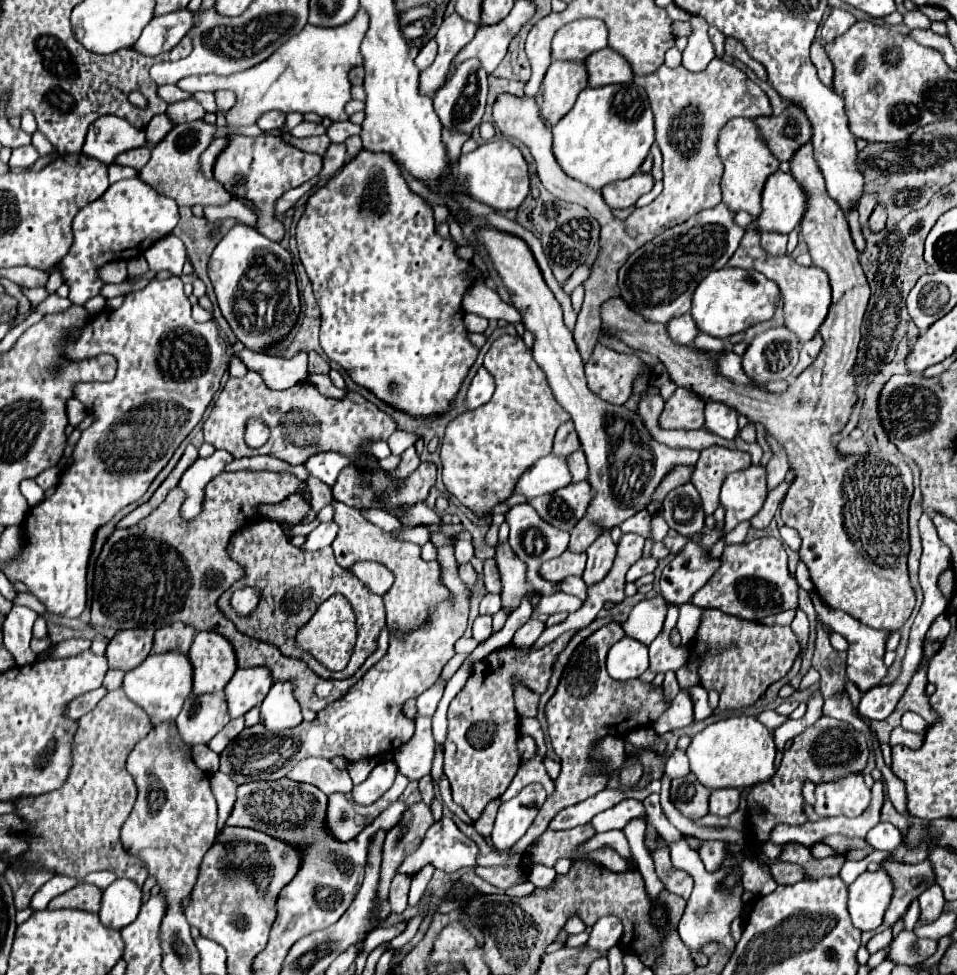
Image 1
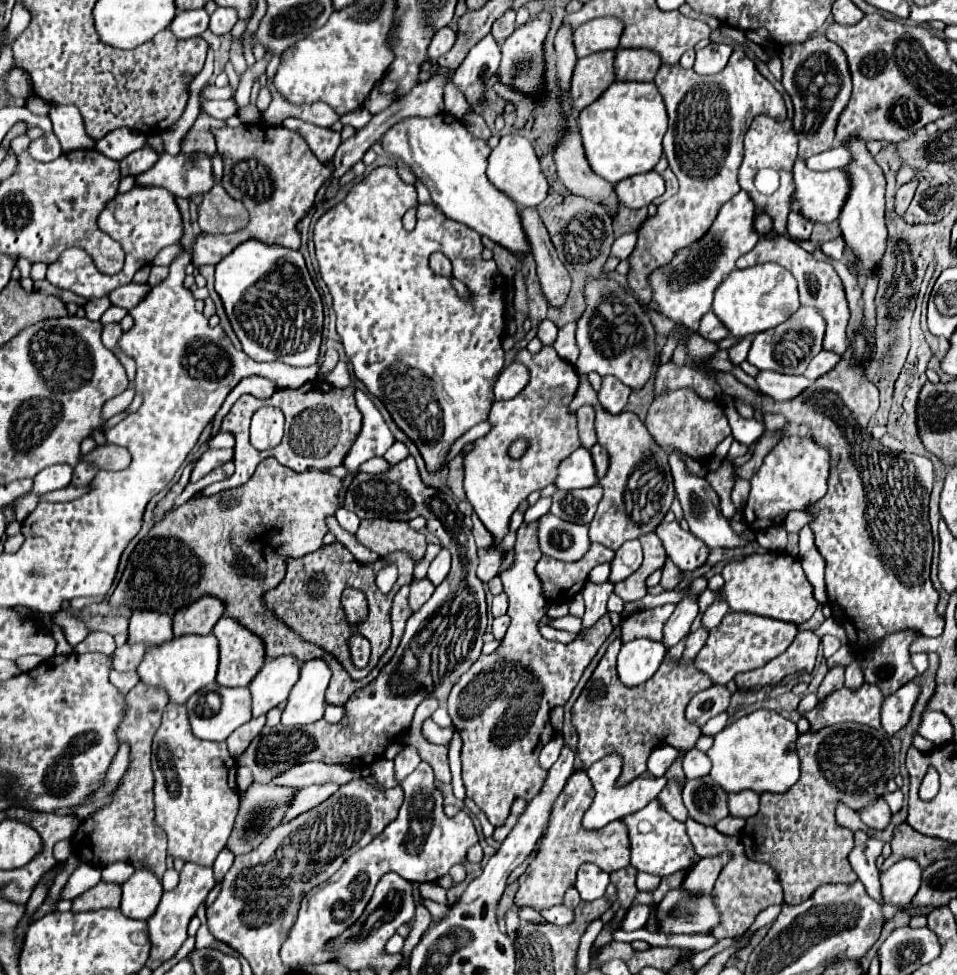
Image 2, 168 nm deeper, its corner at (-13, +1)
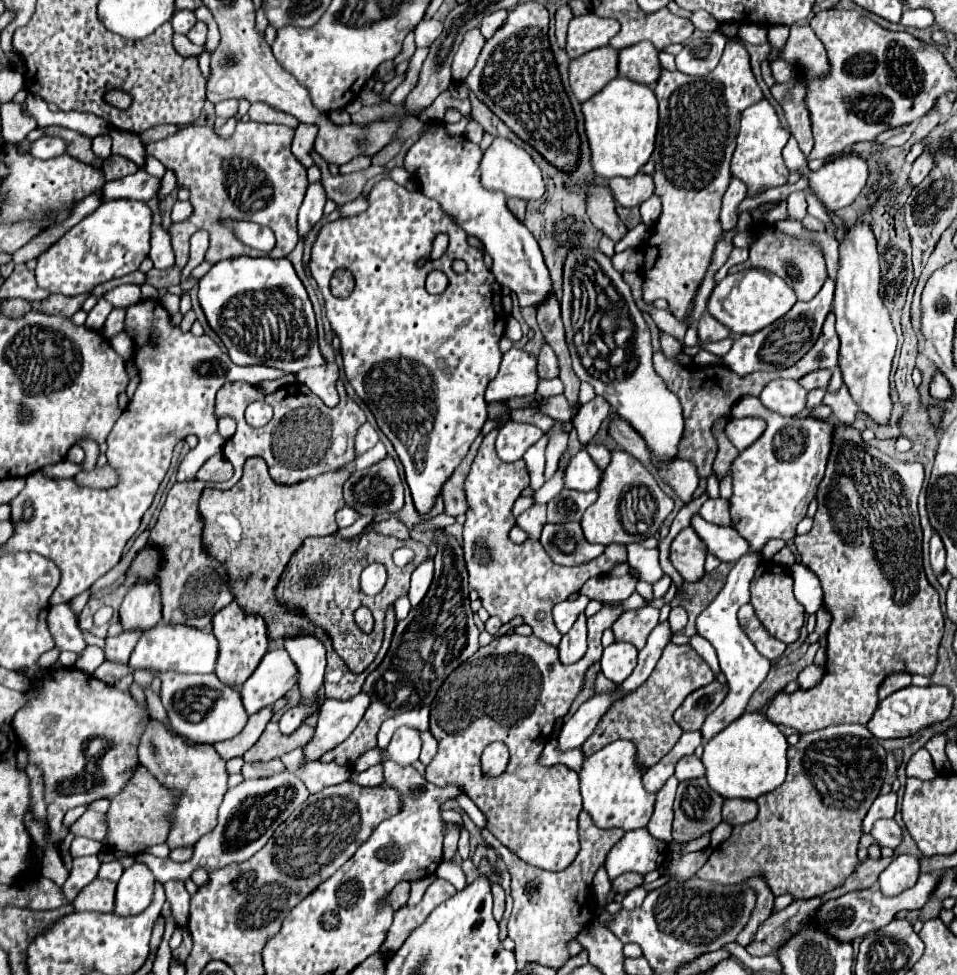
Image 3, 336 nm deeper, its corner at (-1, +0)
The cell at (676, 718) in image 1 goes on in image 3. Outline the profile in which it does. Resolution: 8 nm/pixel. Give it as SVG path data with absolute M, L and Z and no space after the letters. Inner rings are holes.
M717 680L701 686L699 690L691 692L685 702L675 712L675 722L681 726L683 732L699 730L707 714L711 714L727 696L727 684L719 684Z

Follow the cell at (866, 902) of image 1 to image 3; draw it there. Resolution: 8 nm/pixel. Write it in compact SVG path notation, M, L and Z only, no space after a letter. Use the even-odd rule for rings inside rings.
M909 854L895 856L893 862L881 872L879 888L885 896L897 896L905 888L911 888L919 878L919 860Z

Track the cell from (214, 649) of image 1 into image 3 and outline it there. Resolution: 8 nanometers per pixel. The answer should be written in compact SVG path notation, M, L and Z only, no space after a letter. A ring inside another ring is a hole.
M231 602L213 616L213 634L219 642L219 660L215 668L217 678L233 688L241 686L255 672L267 652L269 638L265 620L259 614L247 614L237 602Z

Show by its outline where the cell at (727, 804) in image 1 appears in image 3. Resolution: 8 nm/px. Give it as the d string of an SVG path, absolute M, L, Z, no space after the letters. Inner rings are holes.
M725 800L723 806L723 820L729 822L731 826L747 824L757 818L757 802L753 800Z

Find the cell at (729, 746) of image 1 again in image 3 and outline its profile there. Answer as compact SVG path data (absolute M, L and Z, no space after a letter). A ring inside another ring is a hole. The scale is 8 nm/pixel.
M745 712L717 736L705 744L705 756L701 758L707 768L709 786L723 798L757 800L759 796L781 786L787 774L787 740L781 730L767 720L761 712Z

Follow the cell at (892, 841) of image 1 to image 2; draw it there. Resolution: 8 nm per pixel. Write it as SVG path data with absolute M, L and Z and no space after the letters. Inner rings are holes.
M869 837L867 843L863 845L855 845L849 853L849 863L851 867L855 869L857 877L863 881L867 893L877 899L879 897L879 871L875 867L875 861L877 857L881 855L881 849L883 849L885 841L883 839L875 839L875 837Z

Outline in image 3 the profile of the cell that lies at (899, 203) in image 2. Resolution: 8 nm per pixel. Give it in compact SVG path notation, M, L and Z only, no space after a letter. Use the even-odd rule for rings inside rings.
M923 152L911 166L911 172L909 172L911 184L917 186L921 180L925 180L925 176L931 172L933 166L935 166L935 156L931 152Z

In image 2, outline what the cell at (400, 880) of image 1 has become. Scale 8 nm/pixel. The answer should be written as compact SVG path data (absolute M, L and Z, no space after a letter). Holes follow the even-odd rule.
M413 883L413 893L415 893L415 917L413 917L413 921L411 921L411 933L409 933L409 937L405 939L405 947L403 947L403 955L405 957L409 957L409 953L411 953L411 949L419 943L419 939L421 939L421 931L425 931L427 929L427 925L429 925L429 921L431 921L431 915L429 915L429 911L425 909L425 905L421 903L423 899L421 899L421 895L419 895L419 885L421 883Z

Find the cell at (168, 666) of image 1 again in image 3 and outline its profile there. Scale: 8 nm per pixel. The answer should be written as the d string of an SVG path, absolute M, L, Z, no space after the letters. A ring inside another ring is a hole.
M155 626L153 630L145 630L139 638L129 666L131 668L147 668L147 670L177 670L185 674L205 674L215 670L217 662L217 640L211 632L195 630L193 626Z

